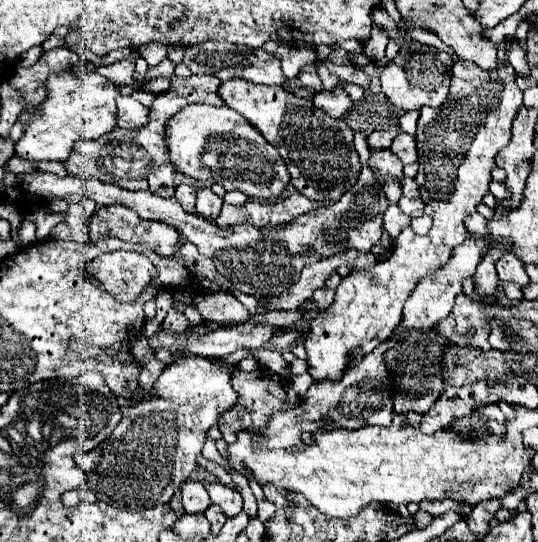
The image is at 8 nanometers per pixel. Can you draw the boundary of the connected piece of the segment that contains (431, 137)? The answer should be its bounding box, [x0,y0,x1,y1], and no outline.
[304,47,522,381]

